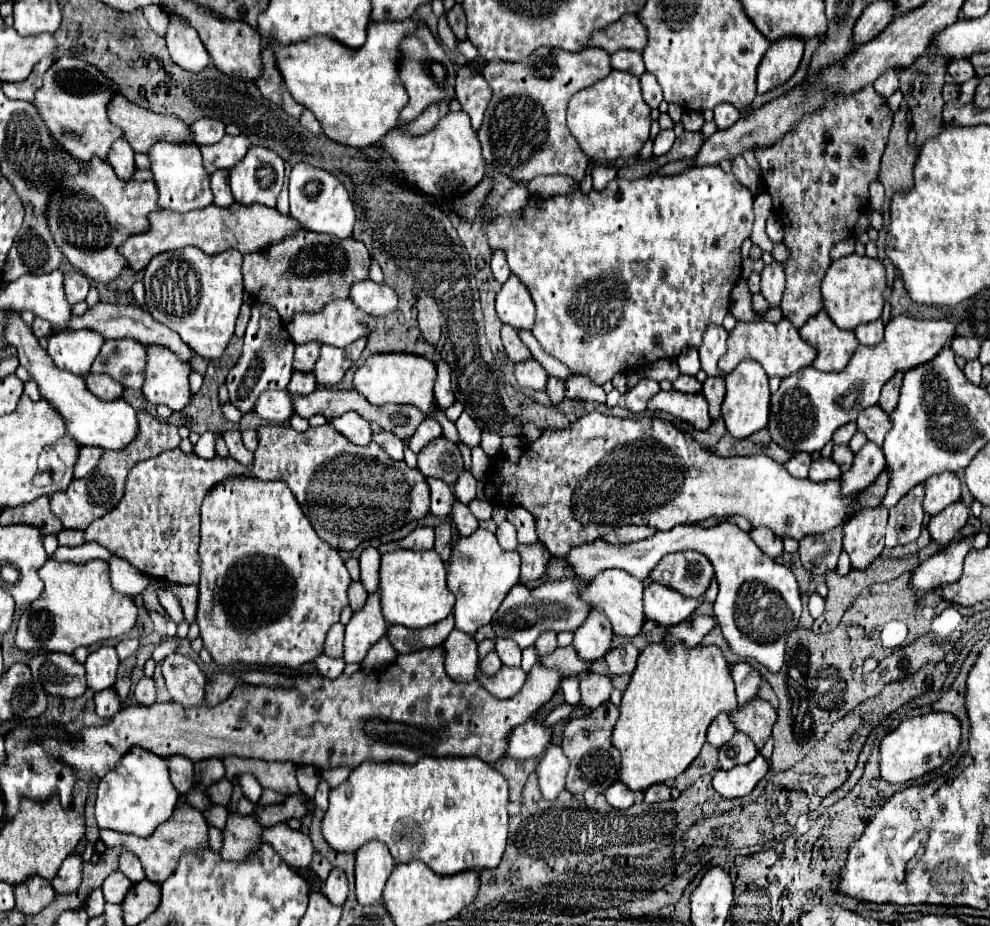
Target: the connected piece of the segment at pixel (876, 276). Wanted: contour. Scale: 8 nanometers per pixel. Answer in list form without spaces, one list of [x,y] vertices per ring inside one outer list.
[[[855,253],[833,261],[821,283],[825,311],[829,313],[833,323],[843,331],[855,331],[861,323],[881,319],[883,305],[885,305],[883,299],[885,289],[887,289],[885,265],[879,259],[871,259],[867,255],[859,257]]]

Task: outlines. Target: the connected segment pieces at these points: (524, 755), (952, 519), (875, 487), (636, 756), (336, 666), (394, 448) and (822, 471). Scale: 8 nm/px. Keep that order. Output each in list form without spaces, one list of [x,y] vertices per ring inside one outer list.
[[[529,719],[527,723],[515,727],[509,733],[505,757],[515,761],[537,757],[545,749],[549,739],[551,739],[551,729],[545,729],[541,723]]]
[[[957,501],[949,509],[945,509],[941,515],[931,517],[927,529],[933,537],[933,541],[937,541],[941,547],[945,547],[953,539],[957,539],[957,535],[961,535],[961,529],[965,527],[967,517],[969,517],[969,507],[965,507],[963,501]]]
[[[884,470],[876,479],[876,481],[868,487],[859,497],[859,505],[851,510],[851,516],[854,515],[860,507],[876,507],[881,503],[883,497],[886,494],[889,481],[889,475],[887,470]]]
[[[651,643],[647,645],[639,659],[637,667],[631,675],[631,683],[623,693],[621,699],[621,715],[613,729],[613,745],[621,751],[623,757],[623,769],[621,769],[621,781],[629,785],[633,791],[645,791],[647,787],[655,783],[665,783],[669,779],[675,779],[689,763],[699,755],[709,725],[719,713],[731,713],[737,711],[737,699],[735,699],[735,683],[731,675],[731,665],[723,657],[723,651],[717,645],[697,645],[697,647],[685,647],[683,643],[675,643],[673,647],[665,647],[663,643]]]
[[[327,655],[315,657],[313,665],[315,665],[315,669],[317,669],[321,675],[327,675],[329,679],[339,677],[339,675],[343,673],[343,669],[345,669],[343,659],[331,659],[331,657],[327,657]]]
[[[389,431],[375,433],[375,443],[381,445],[395,461],[401,461],[401,459],[403,459],[403,445],[401,445],[401,439],[397,439],[393,433],[389,433]]]
[[[817,459],[811,463],[811,471],[809,471],[809,479],[813,481],[829,481],[829,479],[839,479],[841,477],[841,467],[837,467],[837,463],[833,459]]]

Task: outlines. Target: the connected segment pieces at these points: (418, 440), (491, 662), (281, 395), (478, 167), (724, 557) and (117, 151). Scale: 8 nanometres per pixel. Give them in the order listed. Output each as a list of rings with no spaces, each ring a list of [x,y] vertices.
[[[425,419],[425,421],[421,423],[421,427],[415,431],[415,435],[411,437],[411,451],[413,451],[413,453],[419,453],[429,441],[433,441],[435,437],[441,437],[441,435],[443,435],[443,431],[441,431],[441,427],[437,425],[437,421]]]
[[[491,651],[487,657],[483,657],[483,661],[481,661],[481,671],[483,671],[485,677],[497,675],[499,669],[501,669],[501,661],[499,661],[499,657],[497,657],[495,651]]]
[[[265,391],[265,395],[257,401],[255,413],[267,421],[283,423],[295,415],[293,399],[287,391]]]
[[[449,111],[449,115],[445,115],[445,119],[441,119],[437,127],[425,135],[409,137],[399,129],[393,129],[391,135],[385,135],[381,145],[389,155],[393,155],[397,169],[407,175],[409,183],[427,195],[465,195],[485,177],[481,143],[471,127],[469,115],[463,111]]]
[[[721,523],[709,529],[701,529],[697,525],[679,525],[671,531],[657,531],[653,537],[629,545],[611,545],[599,539],[595,543],[575,547],[565,559],[573,563],[577,575],[585,579],[591,579],[591,575],[597,575],[601,569],[617,567],[631,573],[641,583],[649,583],[651,571],[657,567],[659,559],[681,549],[699,551],[713,563],[719,583],[719,595],[713,603],[713,611],[733,653],[755,659],[769,671],[779,671],[785,661],[785,641],[797,627],[801,615],[799,585],[789,567],[769,559],[753,543],[753,539],[749,539],[749,533],[741,531],[737,525]]]
[[[117,139],[117,143],[113,143],[107,161],[115,169],[119,179],[127,181],[133,177],[133,173],[135,173],[135,151],[131,149],[131,145],[125,139]]]

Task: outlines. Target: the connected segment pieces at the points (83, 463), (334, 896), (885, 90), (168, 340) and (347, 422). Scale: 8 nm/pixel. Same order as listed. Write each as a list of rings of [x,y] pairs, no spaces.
[[[79,447],[79,457],[77,457],[77,463],[73,467],[75,479],[81,479],[83,475],[87,475],[97,465],[101,451],[103,451],[101,447]]]
[[[333,869],[329,873],[329,879],[325,883],[325,895],[333,905],[343,905],[349,893],[349,885],[347,885],[347,877],[343,869]]]
[[[889,71],[889,75],[881,75],[881,79],[877,79],[877,83],[873,83],[873,87],[879,95],[883,95],[887,99],[889,95],[893,95],[899,89],[899,77],[895,75],[895,71]]]
[[[97,303],[95,307],[89,307],[89,311],[83,317],[73,317],[73,329],[93,329],[97,333],[101,333],[105,339],[123,339],[123,337],[131,337],[137,339],[139,343],[155,343],[155,345],[165,345],[167,349],[171,349],[183,363],[191,363],[193,361],[193,351],[189,345],[185,345],[181,341],[181,337],[173,331],[169,331],[165,325],[157,323],[149,311],[143,311],[137,305],[125,305],[125,303]]]
[[[349,411],[333,419],[331,425],[355,445],[367,445],[373,441],[373,427],[369,425],[369,421],[359,417],[355,411]]]

